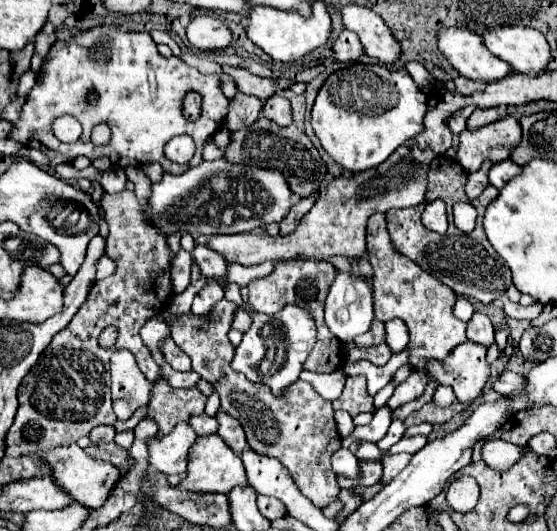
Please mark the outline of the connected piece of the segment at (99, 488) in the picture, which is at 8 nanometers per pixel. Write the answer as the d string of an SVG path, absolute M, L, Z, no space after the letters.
M78 444L60 446L54 450L48 450L40 456L52 466L52 470L54 470L52 476L54 476L56 484L60 484L68 494L72 494L72 498L76 502L80 502L82 506L88 506L88 508L100 508L108 500L108 496L114 490L114 486L118 484L118 480L122 478L122 472L116 466L90 458Z

